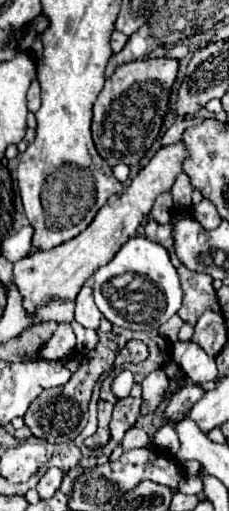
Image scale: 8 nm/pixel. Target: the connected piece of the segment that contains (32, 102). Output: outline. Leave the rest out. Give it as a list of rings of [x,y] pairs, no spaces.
[[[33,81],[31,89],[27,93],[27,101],[29,101],[29,111],[37,111],[41,107],[41,95],[39,95],[39,83]]]

